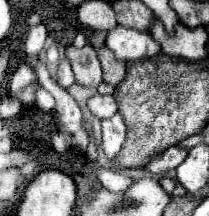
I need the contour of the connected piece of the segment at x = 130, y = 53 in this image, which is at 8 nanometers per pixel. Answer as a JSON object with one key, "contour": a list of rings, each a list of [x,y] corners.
{"contour":[[[121,25],[109,31],[107,47],[113,51],[117,61],[125,61],[125,63],[153,59],[161,53],[161,47],[153,41],[151,33],[125,29]]]}

